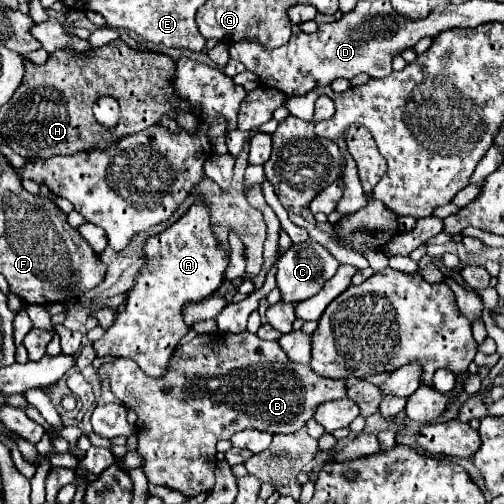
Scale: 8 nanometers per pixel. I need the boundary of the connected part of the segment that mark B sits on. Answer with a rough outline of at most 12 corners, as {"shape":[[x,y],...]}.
{"shape":[[254,333],[100,379],[136,411],[150,483],[214,487],[216,443],[294,433],[346,397]]}

